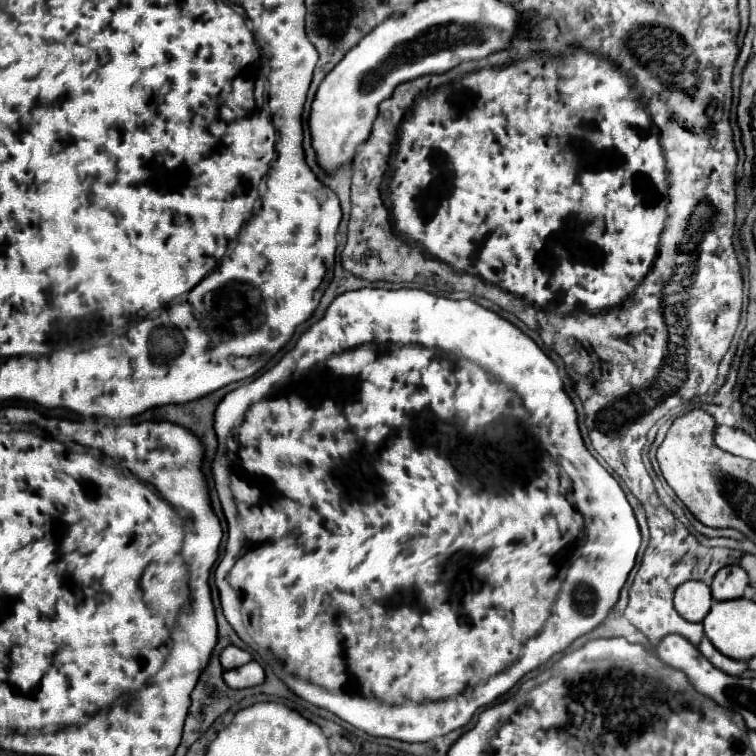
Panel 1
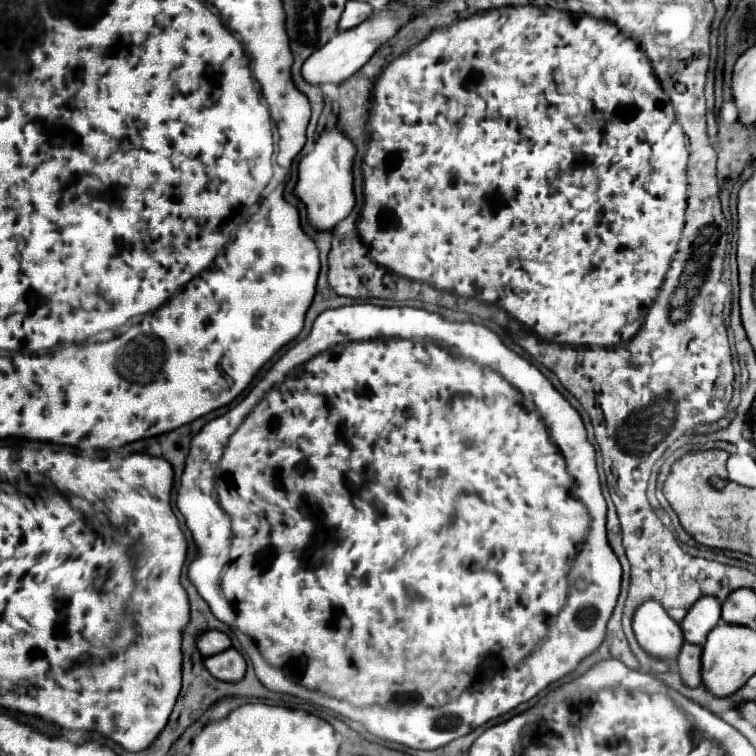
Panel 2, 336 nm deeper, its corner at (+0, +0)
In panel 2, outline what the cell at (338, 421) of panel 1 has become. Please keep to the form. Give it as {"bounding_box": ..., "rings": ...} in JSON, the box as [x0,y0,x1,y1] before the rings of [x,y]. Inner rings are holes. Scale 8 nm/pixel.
{"bounding_box":[175,304,621,750],"rings":[[[353,304],[353,306],[343,306],[343,308],[337,308],[337,310],[325,310],[325,312],[323,312],[323,314],[319,314],[319,316],[317,316],[317,320],[315,320],[315,321],[314,321],[314,324],[313,324],[313,326],[312,326],[312,328],[311,328],[311,332],[310,332],[310,334],[309,334],[309,335],[308,335],[308,336],[307,336],[307,338],[305,338],[305,340],[301,340],[301,342],[297,342],[297,344],[295,344],[295,346],[293,346],[293,348],[289,348],[289,350],[287,350],[287,352],[285,352],[285,354],[283,354],[283,356],[281,356],[281,358],[279,358],[279,360],[277,360],[277,362],[275,362],[275,364],[273,364],[273,368],[271,368],[271,370],[269,370],[269,372],[267,372],[267,376],[265,376],[265,378],[263,378],[263,380],[261,380],[261,382],[257,382],[257,386],[255,386],[255,388],[251,388],[251,392],[249,392],[249,394],[247,394],[247,396],[245,396],[245,398],[243,398],[243,402],[239,402],[239,404],[237,404],[237,406],[235,406],[235,408],[233,408],[233,410],[229,410],[229,412],[227,412],[227,414],[223,414],[223,416],[219,416],[219,418],[215,418],[215,420],[211,420],[211,422],[209,422],[209,424],[205,424],[205,426],[203,426],[203,430],[201,430],[201,432],[199,432],[199,434],[197,434],[197,436],[195,436],[195,438],[193,438],[193,440],[191,440],[191,450],[189,450],[189,456],[187,456],[187,464],[185,464],[185,470],[183,470],[183,476],[181,476],[181,486],[179,486],[179,492],[177,492],[177,502],[175,502],[175,504],[177,504],[177,508],[179,508],[179,512],[181,512],[181,514],[183,514],[183,516],[185,516],[185,522],[187,522],[187,528],[189,528],[189,530],[191,530],[191,534],[193,534],[193,542],[195,542],[195,548],[197,548],[197,556],[195,556],[195,560],[193,560],[193,562],[191,562],[191,564],[189,564],[189,572],[187,572],[187,576],[189,576],[189,578],[191,578],[191,582],[193,582],[193,586],[195,586],[195,588],[197,588],[197,592],[199,592],[199,596],[201,596],[201,598],[203,598],[203,600],[205,600],[205,602],[207,602],[207,604],[209,604],[209,608],[211,608],[211,612],[213,612],[213,614],[215,614],[215,616],[217,616],[217,618],[219,618],[219,620],[221,620],[221,622],[225,622],[225,624],[227,624],[227,626],[230,626],[230,628],[231,628],[231,630],[232,630],[232,631],[233,631],[233,632],[234,632],[234,634],[235,634],[235,635],[236,635],[236,636],[237,636],[237,637],[238,637],[238,639],[239,639],[239,641],[240,641],[240,643],[241,643],[241,645],[242,645],[242,648],[243,648],[243,650],[244,650],[244,652],[245,652],[245,653],[246,653],[246,654],[249,654],[249,655],[246,655],[246,656],[248,656],[248,658],[249,658],[249,660],[250,660],[250,661],[251,661],[251,662],[253,662],[253,668],[255,668],[255,674],[257,674],[257,678],[259,678],[259,680],[261,680],[261,684],[263,684],[263,686],[265,686],[265,688],[269,688],[269,690],[275,690],[275,692],[283,692],[283,694],[293,694],[293,696],[299,696],[299,698],[305,698],[305,700],[311,700],[311,702],[315,702],[315,704],[321,704],[321,706],[327,706],[327,708],[331,708],[331,706],[339,706],[339,708],[341,708],[341,706],[345,706],[345,700],[347,700],[347,702],[349,702],[349,704],[353,704],[353,706],[347,706],[347,708],[351,708],[351,710],[335,710],[335,712],[339,712],[339,714],[343,714],[343,716],[347,716],[347,718],[353,718],[353,720],[359,720],[359,722],[363,722],[363,724],[365,724],[365,726],[367,726],[367,730],[369,730],[369,732],[371,732],[371,734],[375,734],[375,736],[377,736],[377,738],[383,738],[383,740],[389,740],[389,742],[397,742],[397,744],[405,744],[405,746],[409,746],[409,748],[417,748],[417,750],[435,750],[435,748],[441,748],[441,746],[445,746],[445,744],[449,744],[449,740],[455,740],[455,738],[459,738],[459,736],[465,736],[465,734],[469,734],[469,732],[473,732],[473,730],[475,730],[475,728],[477,728],[477,726],[481,726],[481,724],[485,724],[485,722],[489,722],[489,720],[493,720],[493,718],[499,718],[499,716],[503,716],[503,714],[507,714],[507,712],[509,712],[509,710],[513,710],[513,708],[515,708],[515,706],[519,706],[519,704],[521,704],[521,702],[527,702],[527,700],[531,700],[531,698],[533,698],[533,696],[537,696],[537,694],[539,694],[539,692],[541,692],[541,690],[545,690],[545,688],[547,688],[547,686],[549,686],[549,684],[553,684],[553,682],[555,682],[555,680],[559,680],[559,678],[565,678],[565,676],[563,676],[563,674],[569,674],[569,672],[573,672],[573,670],[575,670],[575,668],[577,668],[577,666],[579,666],[579,662],[581,662],[581,660],[583,660],[583,658],[587,658],[587,656],[589,656],[589,654],[591,654],[591,652],[593,652],[593,650],[595,650],[595,648],[597,648],[597,646],[601,646],[601,642],[603,642],[603,638],[605,638],[605,626],[607,626],[607,620],[609,620],[609,618],[611,618],[611,614],[613,614],[613,608],[615,608],[615,604],[617,604],[617,596],[619,596],[619,588],[621,588],[621,564],[619,564],[619,562],[617,562],[617,556],[615,556],[615,554],[613,554],[613,550],[611,550],[611,546],[609,546],[609,542],[607,542],[607,532],[605,532],[605,514],[607,514],[607,504],[605,504],[605,498],[603,498],[603,494],[601,494],[601,484],[599,484],[599,474],[597,474],[597,462],[595,462],[595,448],[593,448],[593,446],[591,446],[591,442],[589,442],[589,440],[587,440],[587,430],[585,430],[585,426],[583,426],[583,420],[581,420],[581,416],[579,416],[579,414],[577,414],[577,410],[575,410],[575,408],[573,408],[573,406],[571,406],[571,404],[569,404],[569,402],[567,402],[567,400],[565,400],[565,398],[563,398],[563,396],[561,396],[561,394],[559,394],[559,392],[557,392],[557,390],[555,390],[555,388],[553,388],[553,384],[551,384],[551,382],[549,382],[549,380],[547,380],[547,378],[545,378],[545,376],[543,376],[543,374],[541,374],[541,372],[539,372],[539,370],[537,370],[537,368],[535,368],[535,366],[533,366],[533,364],[531,364],[531,362],[527,362],[527,360],[525,360],[525,358],[521,358],[521,356],[519,356],[519,354],[515,354],[515,352],[511,352],[511,350],[509,350],[509,348],[507,348],[507,346],[505,346],[505,344],[503,344],[503,342],[501,342],[501,340],[499,340],[499,336],[497,336],[497,334],[495,334],[495,332],[491,332],[491,330],[489,330],[489,328],[487,328],[487,326],[481,326],[481,324],[473,324],[473,322],[449,322],[449,320],[445,320],[445,318],[441,318],[441,316],[439,316],[439,314],[429,314],[429,312],[425,312],[425,310],[419,310],[419,308],[411,308],[411,306],[403,306],[403,308],[397,308],[397,306],[393,306],[393,308],[381,308],[381,306],[373,306],[373,304]],[[335,314],[337,314],[337,316],[335,316]],[[367,338],[373,338],[373,340],[367,340]],[[411,338],[417,338],[417,340],[411,340]],[[423,338],[431,338],[431,340],[434,340],[434,341],[436,341],[436,342],[425,342],[425,340],[423,340]],[[361,340],[365,340],[365,342],[361,342]],[[341,342],[347,342],[347,344],[341,344]],[[335,344],[339,344],[339,346],[335,346]],[[441,345],[443,345],[443,346],[441,346]],[[331,346],[335,346],[335,348],[331,348]],[[327,348],[329,348],[329,350],[327,350]],[[323,350],[325,350],[325,352],[323,352]],[[319,352],[321,352],[321,354],[319,354]],[[313,356],[317,356],[317,358],[313,358]],[[461,356],[465,356],[465,358],[461,358]],[[309,358],[311,358],[311,360],[309,360]],[[469,358],[471,358],[471,360],[469,360]],[[307,360],[309,360],[309,362],[307,362]],[[473,360],[475,360],[475,362],[477,362],[477,364],[479,364],[479,366],[477,366],[477,364],[475,364],[475,362],[473,362]],[[306,362],[307,362],[307,364],[305,364],[305,363],[306,363]],[[304,364],[305,364],[305,368],[303,368],[303,370],[301,370],[301,372],[299,372],[299,374],[293,374],[293,376],[289,376],[289,378],[285,378],[285,376],[288,376],[288,375],[290,375],[290,373],[293,373],[293,371],[294,371],[294,370],[296,370],[296,369],[298,369],[298,368],[299,368],[299,367],[302,367],[302,366],[304,366]],[[481,366],[485,366],[485,368],[491,368],[491,370],[493,370],[493,372],[499,372],[499,374],[501,374],[501,376],[503,376],[503,378],[505,378],[505,380],[507,380],[507,382],[509,382],[509,384],[511,384],[511,386],[509,386],[509,384],[507,384],[507,382],[505,382],[505,380],[503,380],[503,378],[501,378],[501,390],[485,390],[485,388],[483,388],[483,386],[485,386],[485,374],[483,374],[483,370],[481,370]],[[283,378],[285,378],[285,382],[281,382],[281,380],[283,380]],[[279,382],[281,382],[281,384],[279,384]],[[277,384],[279,384],[279,386],[277,386]],[[273,386],[275,386],[275,388],[273,388]],[[271,388],[273,388],[273,390],[271,390]],[[515,388],[517,388],[517,390],[515,390]],[[265,392],[267,392],[267,394],[265,394]],[[261,394],[265,394],[265,398],[263,398],[263,400],[261,400]],[[521,394],[523,394],[523,396],[527,396],[527,398],[529,398],[529,396],[531,396],[531,400],[533,400],[533,402],[535,402],[535,408],[537,408],[537,412],[539,412],[539,414],[541,414],[541,418],[543,418],[543,420],[541,420],[541,418],[539,418],[539,414],[537,414],[537,412],[533,412],[533,410],[531,410],[531,412],[529,412],[529,410],[527,410],[527,408],[525,408],[525,406],[523,406],[523,396],[521,396]],[[259,400],[261,400],[261,402],[259,402]],[[257,402],[259,402],[259,404],[257,404]],[[255,404],[257,404],[257,406],[255,406]],[[253,406],[255,406],[255,408],[253,408]],[[249,410],[253,410],[253,412],[251,412],[251,414],[249,414]],[[245,414],[249,414],[249,416],[247,416],[247,418],[245,418]],[[243,420],[245,420],[245,422],[243,422]],[[241,422],[243,422],[243,424],[241,424]],[[543,422],[545,422],[545,424],[543,424]],[[237,426],[239,426],[239,430],[237,430]],[[545,426],[547,426],[547,428],[545,428]],[[233,430],[237,430],[237,432],[235,432],[235,434],[233,434]],[[547,430],[549,430],[549,432],[547,432]],[[229,434],[233,434],[233,436],[231,436],[231,440],[229,440]],[[549,434],[551,434],[551,438],[553,438],[553,442],[555,442],[555,444],[557,444],[557,446],[555,446],[555,444],[553,444],[553,442],[551,442],[551,438],[549,438]],[[227,442],[229,442],[229,446],[227,446]],[[449,442],[451,442],[451,444],[449,444]],[[225,446],[227,446],[227,450],[225,450]],[[557,448],[559,448],[559,450],[561,450],[561,452],[563,452],[563,456],[565,456],[565,458],[561,458],[561,452],[559,452],[559,450],[557,450]],[[223,452],[225,452],[225,454],[223,454]],[[221,456],[223,456],[223,458],[221,458]],[[329,458],[335,458],[335,464],[337,464],[337,468],[335,468],[335,470],[333,470],[333,472],[329,472],[329,478],[323,478],[323,480],[325,480],[325,484],[327,484],[327,486],[325,486],[325,484],[323,484],[323,482],[321,482],[321,478],[313,478],[313,480],[311,480],[311,476],[305,476],[305,470],[307,470],[307,466],[313,466],[313,464],[325,464],[325,462],[327,462],[327,460],[329,460]],[[219,460],[221,460],[221,462],[219,462]],[[563,460],[567,460],[567,470],[569,470],[569,472],[567,472],[567,470],[565,470],[565,474],[563,474]],[[217,462],[219,462],[219,466],[217,466]],[[215,468],[217,468],[217,474],[215,474]],[[421,470],[427,470],[427,472],[433,472],[433,474],[437,474],[437,472],[441,472],[441,484],[439,484],[439,486],[437,486],[437,480],[433,480],[433,482],[429,482],[429,480],[425,480],[425,478],[423,478],[423,480],[421,480],[421,476],[419,476],[419,472],[421,472]],[[213,474],[215,474],[215,476],[217,476],[217,496],[219,496],[219,504],[217,504],[217,496],[215,496],[215,494],[213,494]],[[569,474],[571,474],[571,476],[573,476],[573,478],[575,478],[575,488],[573,488],[573,478],[571,478],[571,476],[569,476]],[[397,494],[399,494],[399,496],[397,496]],[[573,494],[575,494],[575,496],[577,496],[577,498],[579,498],[579,500],[577,500],[577,498],[573,498]],[[583,502],[585,502],[585,504],[583,504]],[[585,506],[587,506],[587,508],[585,508]],[[221,508],[223,508],[223,510],[225,510],[225,512],[223,512],[223,510],[221,510]],[[451,510],[453,510],[453,514],[451,514]],[[587,510],[589,510],[589,512],[587,512]],[[589,514],[591,514],[591,518],[589,518]],[[229,518],[231,518],[231,524],[229,524]],[[589,522],[591,522],[591,530],[589,530]],[[587,530],[589,530],[589,536],[587,536],[587,540],[585,540],[585,542],[583,542],[583,546],[581,546],[581,552],[579,552],[579,556],[577,556],[577,546],[579,546],[579,540],[583,540],[583,538],[585,538],[585,534],[587,534]],[[231,532],[233,532],[233,552],[235,552],[235,554],[239,554],[239,556],[237,556],[237,558],[235,558],[235,560],[233,560],[233,562],[231,562],[231,564],[241,564],[241,566],[229,566],[229,568],[227,568],[227,570],[225,570],[225,574],[223,574],[223,578],[221,578],[221,572],[223,572],[223,568],[225,568],[225,566],[227,566],[227,564],[229,564],[229,546],[231,546]],[[575,556],[577,556],[577,560],[575,560]],[[403,562],[407,562],[407,564],[405,564],[405,568],[397,568],[397,566],[401,566],[401,564],[403,564]],[[573,562],[575,562],[575,564],[573,564]],[[571,566],[573,566],[573,570],[571,570]],[[569,570],[571,570],[571,574],[569,574]],[[225,576],[227,576],[227,580],[225,580]],[[567,576],[569,576],[569,596],[567,596]],[[219,582],[221,582],[221,584],[219,584]],[[221,588],[223,588],[223,592],[221,592]],[[223,594],[225,594],[225,596],[223,596]],[[225,598],[227,598],[227,600],[229,600],[229,602],[231,602],[231,604],[233,604],[233,606],[231,606],[231,604],[229,604],[229,602],[227,602],[227,600],[225,600]],[[413,598],[415,598],[415,600],[413,600]],[[565,598],[567,598],[567,602],[565,602]],[[417,602],[431,602],[431,604],[417,604]],[[563,604],[565,604],[565,606],[563,606]],[[561,606],[563,606],[563,608],[561,608]],[[559,610],[561,610],[561,612],[559,612]],[[557,612],[559,612],[559,614],[557,614]],[[235,614],[236,614],[236,619],[235,619]],[[555,614],[557,614],[557,620],[555,620],[555,626],[553,626],[553,628],[551,628],[551,630],[549,630],[549,632],[547,632],[547,638],[545,638],[545,640],[543,640],[543,644],[541,644],[541,648],[537,648],[537,650],[535,650],[535,652],[533,652],[533,654],[529,654],[529,656],[527,656],[527,654],[521,654],[521,640],[531,640],[531,634],[533,634],[533,630],[537,630],[537,632],[535,632],[535,634],[539,634],[539,632],[541,632],[541,630],[547,630],[547,620],[551,620],[551,618],[553,618],[553,616],[555,616]],[[254,640],[255,640],[255,641],[254,641]],[[493,652],[499,652],[499,654],[503,654],[503,658],[505,658],[505,662],[507,662],[507,664],[509,664],[509,666],[513,666],[513,668],[505,668],[505,670],[501,670],[501,672],[499,672],[499,674],[495,674],[495,672],[497,672],[497,660],[499,660],[499,658],[493,658]],[[489,654],[491,654],[491,658],[487,658],[487,656],[489,656]],[[525,656],[527,656],[527,658],[525,658]],[[263,658],[265,658],[265,660],[267,660],[267,662],[269,662],[269,664],[267,664],[267,662],[265,662],[265,660],[263,660]],[[523,658],[525,658],[525,660],[523,660]],[[531,658],[533,658],[533,660],[531,660]],[[535,658],[537,658],[537,660],[535,660]],[[483,660],[485,660],[485,662],[483,662]],[[519,660],[523,660],[523,662],[521,662],[521,664],[519,664],[519,666],[515,666],[515,664],[517,664],[517,662],[519,662]],[[479,662],[483,662],[483,674],[495,674],[495,678],[493,678],[493,680],[491,680],[491,682],[489,682],[489,686],[487,686],[487,688],[485,688],[485,690],[469,690],[469,692],[465,692],[465,690],[467,690],[467,684],[471,684],[471,680],[473,680],[473,672],[475,672],[475,664],[479,664]],[[271,664],[273,664],[273,665],[272,665],[272,666],[271,666]],[[273,666],[275,666],[275,668],[273,668]],[[283,666],[284,666],[284,667],[283,667]],[[285,666],[297,666],[297,668],[285,668]],[[281,670],[285,670],[285,674],[287,674],[287,676],[289,676],[289,678],[293,678],[293,680],[295,680],[295,682],[297,682],[297,684],[295,684],[295,682],[293,682],[293,680],[289,680],[289,678],[287,678],[287,676],[285,676],[285,674],[283,674],[283,672],[281,672]],[[555,670],[557,670],[557,672],[555,672]],[[299,684],[301,684],[301,686],[299,686]],[[315,690],[317,690],[317,692],[321,692],[321,694],[317,694],[317,692],[315,692]],[[407,692],[417,692],[417,694],[419,694],[419,696],[421,696],[421,700],[423,700],[423,702],[425,702],[425,704],[431,704],[431,706],[423,706],[423,704],[407,704],[407,706],[401,706],[401,708],[397,708],[397,706],[393,706],[393,708],[389,708],[389,706],[373,706],[373,704],[387,704],[387,702],[389,702],[389,700],[393,700],[393,698],[395,698],[395,696],[397,696],[397,694],[407,694]],[[463,692],[465,692],[465,694],[463,694]],[[325,694],[327,694],[327,696],[325,696]],[[459,694],[461,694],[461,698],[457,698],[457,700],[453,700],[453,702],[449,702],[449,700],[451,700],[451,698],[453,698],[453,696],[459,696]],[[329,696],[331,696],[331,698],[329,698]],[[337,698],[339,698],[339,700],[337,700]],[[445,702],[449,702],[449,704],[445,704]],[[443,704],[445,704],[445,710],[441,710],[441,706],[443,706]],[[355,706],[371,706],[371,708],[355,708]]]}

